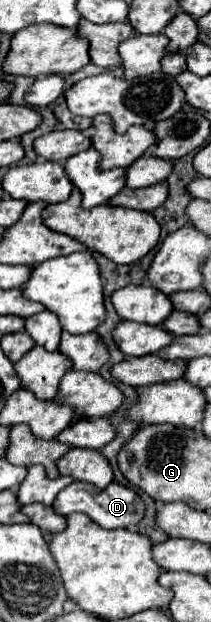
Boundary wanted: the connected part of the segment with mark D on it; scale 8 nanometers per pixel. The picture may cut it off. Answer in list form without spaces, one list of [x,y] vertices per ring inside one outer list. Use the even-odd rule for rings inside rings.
[[[73,482],[67,488],[63,488],[61,494],[55,498],[53,510],[57,514],[61,514],[61,516],[69,516],[73,512],[87,514],[91,520],[95,520],[103,528],[129,528],[129,530],[137,530],[139,522],[145,516],[145,502],[141,500],[141,496],[133,488],[117,484],[117,482],[111,482],[103,490],[93,488],[93,484]]]

